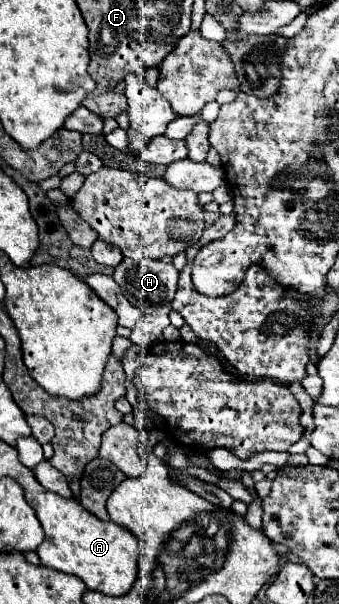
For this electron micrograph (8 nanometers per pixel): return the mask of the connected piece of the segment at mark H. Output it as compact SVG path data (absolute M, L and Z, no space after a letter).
M123 259L113 273L115 283L121 287L123 295L131 305L141 309L143 317L137 321L135 333L137 333L137 345L151 345L161 341L161 331L169 325L169 311L171 311L171 301L175 297L177 289L177 279L179 271L171 263L155 261L155 259L143 259L143 261L131 261Z

